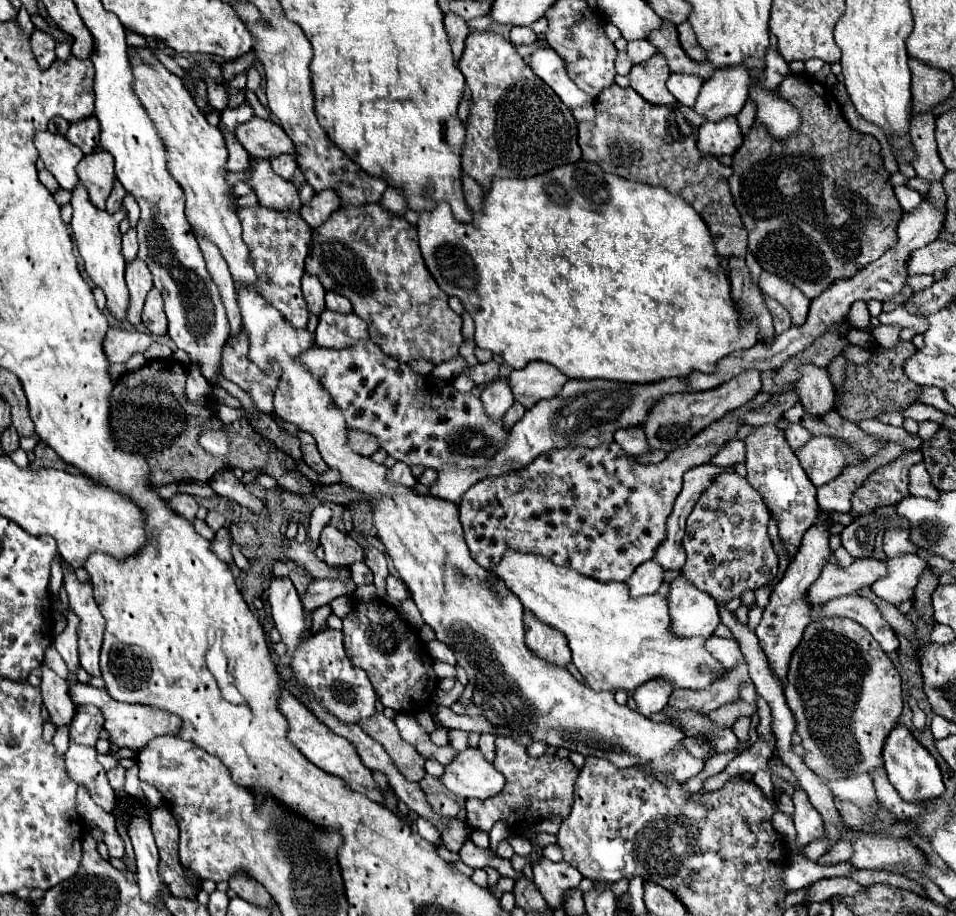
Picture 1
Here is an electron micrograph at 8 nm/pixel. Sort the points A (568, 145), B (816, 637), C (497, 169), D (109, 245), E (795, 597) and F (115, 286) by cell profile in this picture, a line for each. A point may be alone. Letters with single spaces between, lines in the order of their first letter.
A C
B
D F
E

